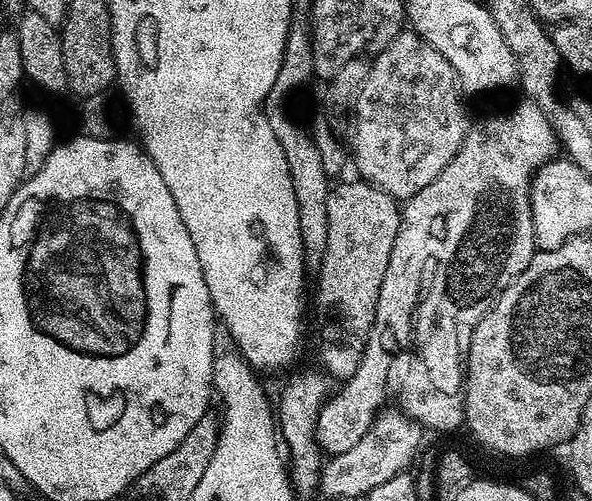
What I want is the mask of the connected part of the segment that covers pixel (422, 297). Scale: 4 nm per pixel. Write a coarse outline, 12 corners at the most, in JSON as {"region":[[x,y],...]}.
{"region":[[536,103],[468,130],[402,204],[363,359],[315,440],[386,399],[465,423],[476,320],[537,254],[515,195],[557,151]]}

